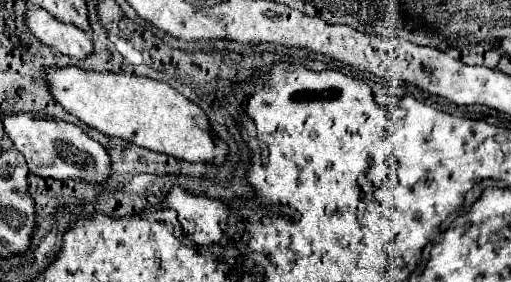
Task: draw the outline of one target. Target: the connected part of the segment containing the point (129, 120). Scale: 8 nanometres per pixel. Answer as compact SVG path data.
M74 65L58 69L46 67L44 77L54 101L82 123L108 137L120 137L150 151L168 153L184 161L222 163L226 157L226 145L212 137L206 113L174 91L168 83L126 73L86 71Z

